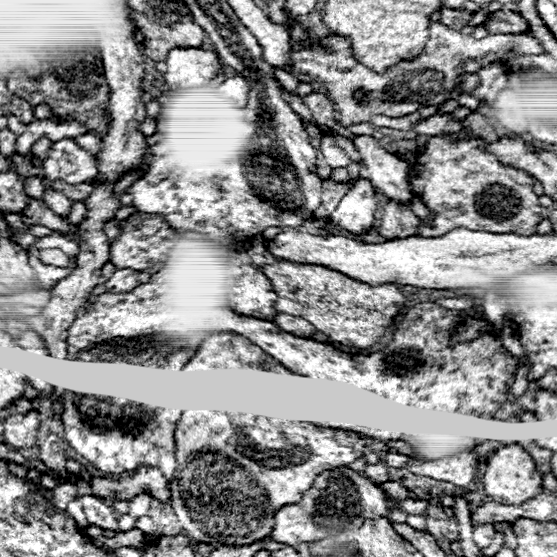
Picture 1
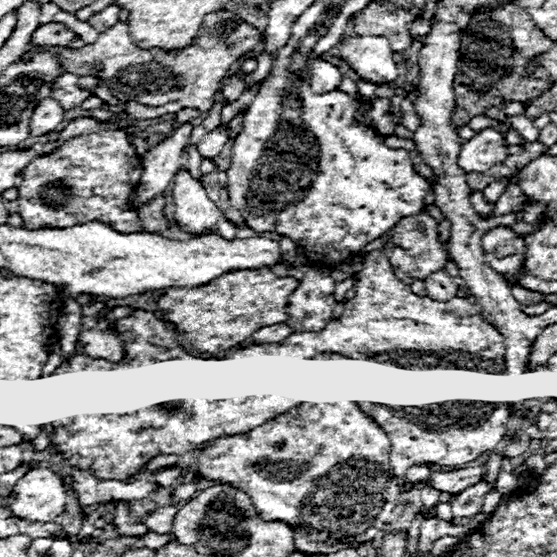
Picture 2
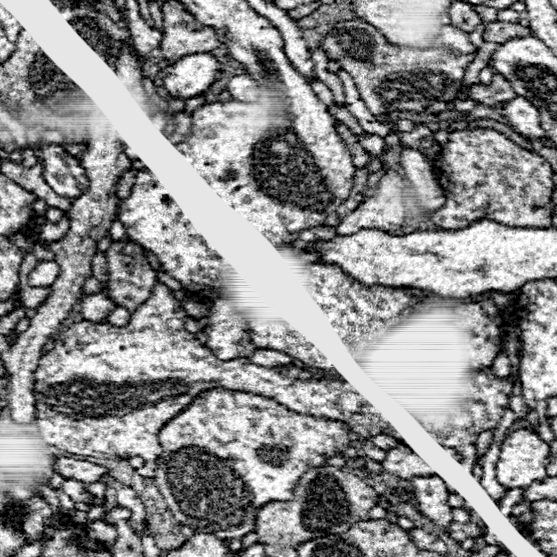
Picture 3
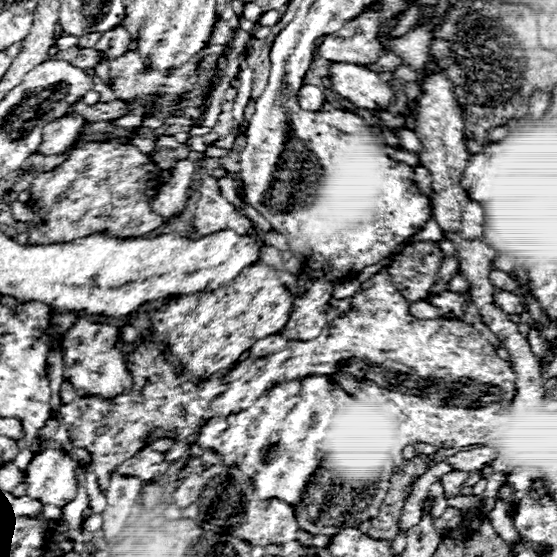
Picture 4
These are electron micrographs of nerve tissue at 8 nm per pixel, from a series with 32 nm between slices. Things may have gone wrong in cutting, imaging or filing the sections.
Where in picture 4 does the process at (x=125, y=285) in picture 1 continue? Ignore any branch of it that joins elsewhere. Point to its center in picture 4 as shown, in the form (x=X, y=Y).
(x=453, y=304)

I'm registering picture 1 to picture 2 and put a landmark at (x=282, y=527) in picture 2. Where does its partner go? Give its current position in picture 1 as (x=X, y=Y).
(x=281, y=512)

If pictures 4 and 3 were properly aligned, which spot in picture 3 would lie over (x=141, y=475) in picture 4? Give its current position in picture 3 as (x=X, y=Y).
(x=408, y=472)

